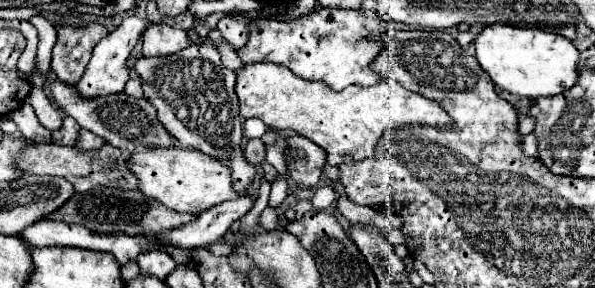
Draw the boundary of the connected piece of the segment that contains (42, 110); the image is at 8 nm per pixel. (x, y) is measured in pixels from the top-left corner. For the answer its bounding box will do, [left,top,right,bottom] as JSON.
[26,87,63,131]

